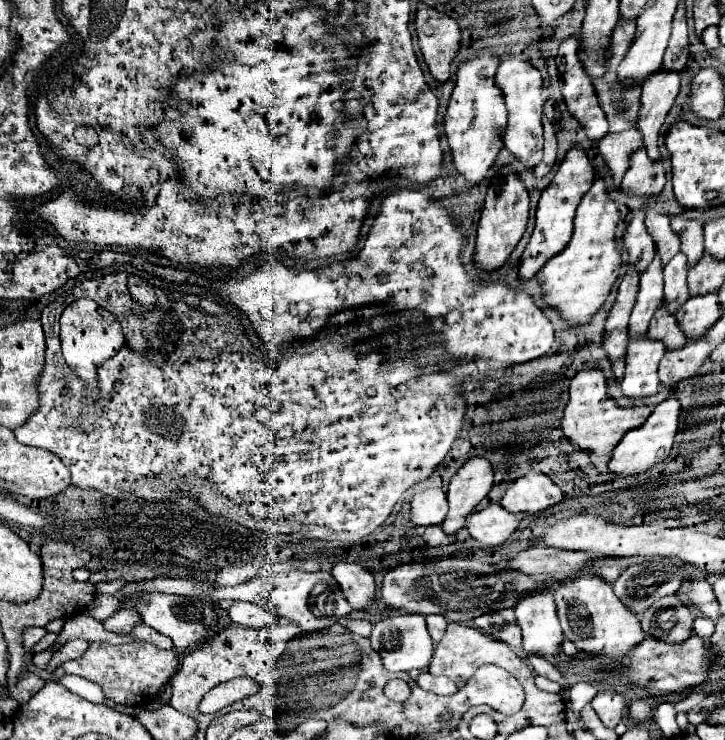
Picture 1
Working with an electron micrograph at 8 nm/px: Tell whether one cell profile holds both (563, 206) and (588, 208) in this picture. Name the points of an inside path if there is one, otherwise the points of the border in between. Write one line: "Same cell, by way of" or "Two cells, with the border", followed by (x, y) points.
Two cells, with the border (537, 276), (537, 273), (549, 262), (549, 259), (562, 253), (569, 244), (573, 236), (577, 207), (598, 176)

